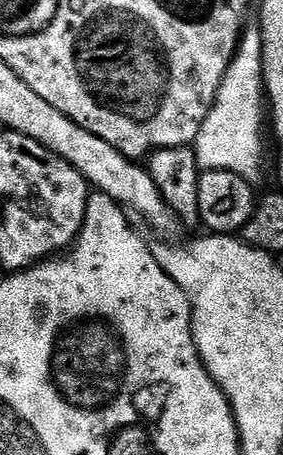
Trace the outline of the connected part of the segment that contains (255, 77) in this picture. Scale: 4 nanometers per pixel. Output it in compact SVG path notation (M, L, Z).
M247 21L242 28L242 37L238 39L234 59L228 64L228 72L224 72L216 100L192 147L202 170L227 170L251 184L258 184L262 178L263 48L261 21Z

